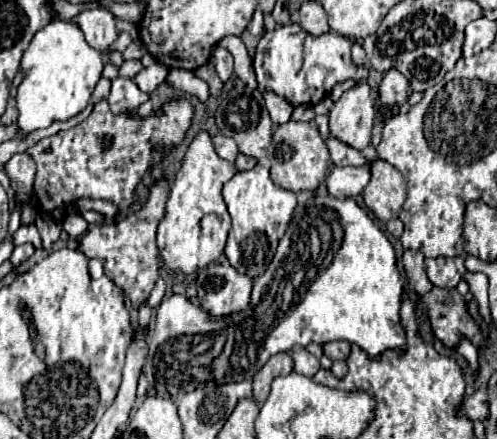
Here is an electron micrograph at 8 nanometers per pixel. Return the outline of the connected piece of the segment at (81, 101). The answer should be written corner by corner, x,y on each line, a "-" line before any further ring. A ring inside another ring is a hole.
53,19
47,27
37,31
21,59
23,81
17,89
19,131
27,135
35,129
49,127
55,121
69,121
81,113
91,99
101,71
101,53
87,45
83,31
75,23

